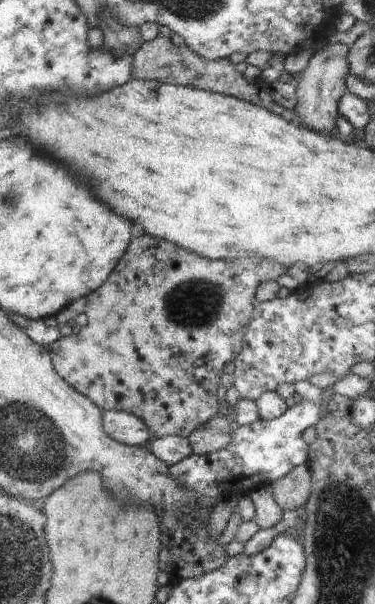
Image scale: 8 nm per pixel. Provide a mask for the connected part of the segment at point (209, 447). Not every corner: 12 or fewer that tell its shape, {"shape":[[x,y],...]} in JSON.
{"shape":[[217,415],[187,438],[193,454],[228,445],[235,425]]}

